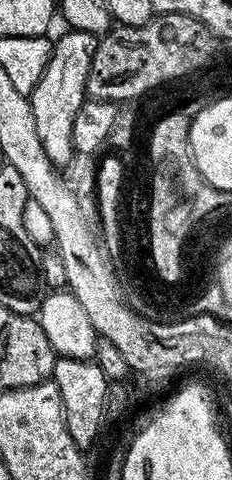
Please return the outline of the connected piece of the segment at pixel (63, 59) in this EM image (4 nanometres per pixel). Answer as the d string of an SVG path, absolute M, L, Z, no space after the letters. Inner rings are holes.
M68 29L60 38L55 38L52 41L50 63L46 63L46 71L42 71L42 79L38 79L38 87L34 87L30 98L42 147L46 147L46 155L50 155L50 159L58 167L64 167L74 157L70 115L85 103L90 63L94 63L97 40L97 34L77 29Z

